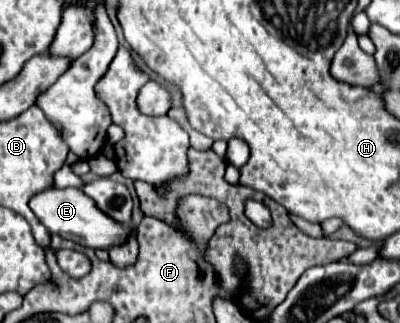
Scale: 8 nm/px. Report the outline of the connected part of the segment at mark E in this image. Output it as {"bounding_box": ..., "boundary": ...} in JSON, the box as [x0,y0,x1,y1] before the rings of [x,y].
{"bounding_box":[29,188,129,248],"boundary":[[[47,188],[39,194],[35,194],[29,202],[31,210],[35,212],[35,216],[39,218],[39,222],[51,232],[57,234],[61,238],[73,240],[81,246],[89,246],[89,248],[111,248],[117,242],[121,242],[121,238],[125,238],[125,234],[129,234],[129,226],[121,226],[119,222],[113,222],[113,218],[105,218],[105,214],[101,214],[101,210],[97,210],[95,202],[91,198],[87,198],[83,194],[81,188]]]}

